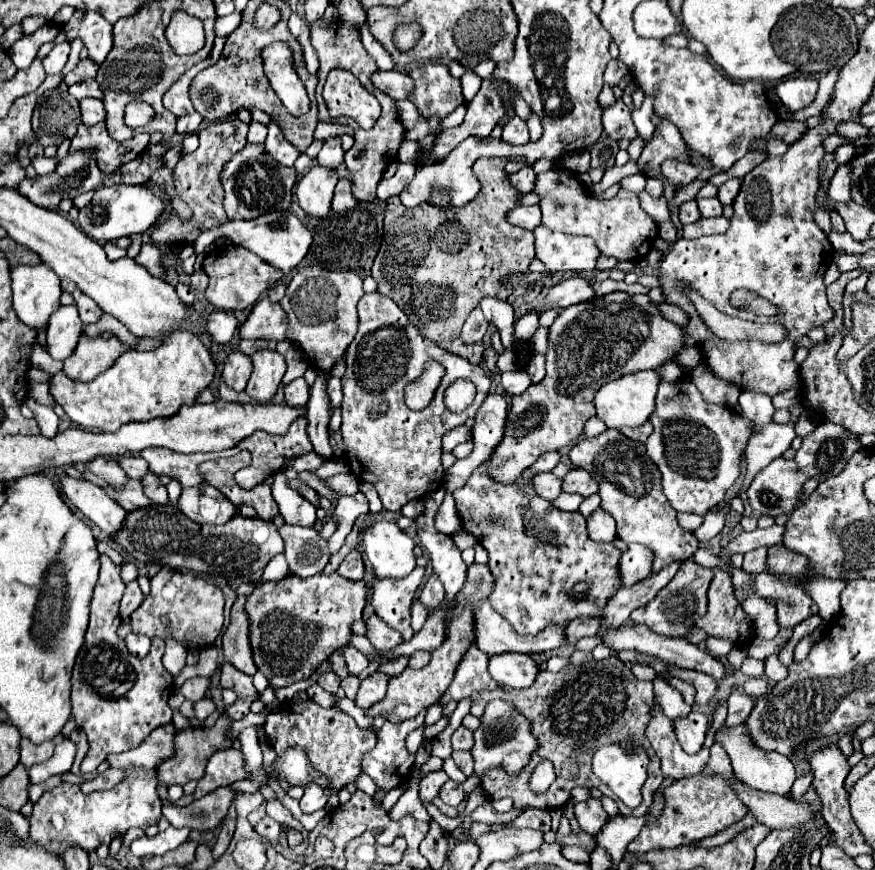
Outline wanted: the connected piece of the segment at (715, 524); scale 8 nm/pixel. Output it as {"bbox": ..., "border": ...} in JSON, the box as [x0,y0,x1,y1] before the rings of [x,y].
{"bbox":[694,503,730,541],"border":[[[728,503],[720,512],[716,515],[708,513],[704,516],[703,524],[694,532],[697,539],[702,541],[708,541],[721,532],[725,523],[725,514],[730,510],[730,504]]]}

